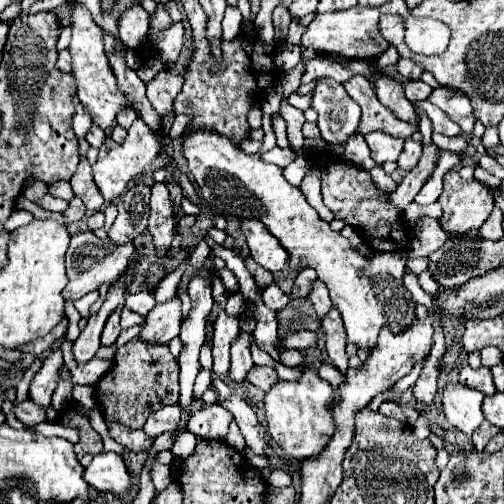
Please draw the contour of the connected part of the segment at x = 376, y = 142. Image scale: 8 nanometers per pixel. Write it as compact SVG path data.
M369 133L369 135L365 135L365 141L371 149L371 157L377 163L397 161L401 147L403 147L403 141L397 141L391 135L385 135L385 133Z

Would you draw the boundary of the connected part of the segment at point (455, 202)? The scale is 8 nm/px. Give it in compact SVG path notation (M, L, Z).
M449 171L443 179L443 185L445 189L439 197L443 207L443 215L439 219L441 229L459 237L479 229L493 209L493 199L485 185L475 179L463 181L457 171Z

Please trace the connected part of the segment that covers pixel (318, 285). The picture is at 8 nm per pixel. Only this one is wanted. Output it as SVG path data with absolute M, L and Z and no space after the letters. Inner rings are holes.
M319 279L313 281L311 285L311 293L309 293L309 301L315 305L315 311L317 311L317 317L321 319L327 309L331 307L331 299L329 299L329 293L327 293L327 287L323 287L323 283Z

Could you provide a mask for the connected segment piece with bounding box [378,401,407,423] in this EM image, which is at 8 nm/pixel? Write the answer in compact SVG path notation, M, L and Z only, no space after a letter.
M393 401L383 402L378 411L382 415L403 421L403 423L406 423L407 421L402 411L402 407Z

